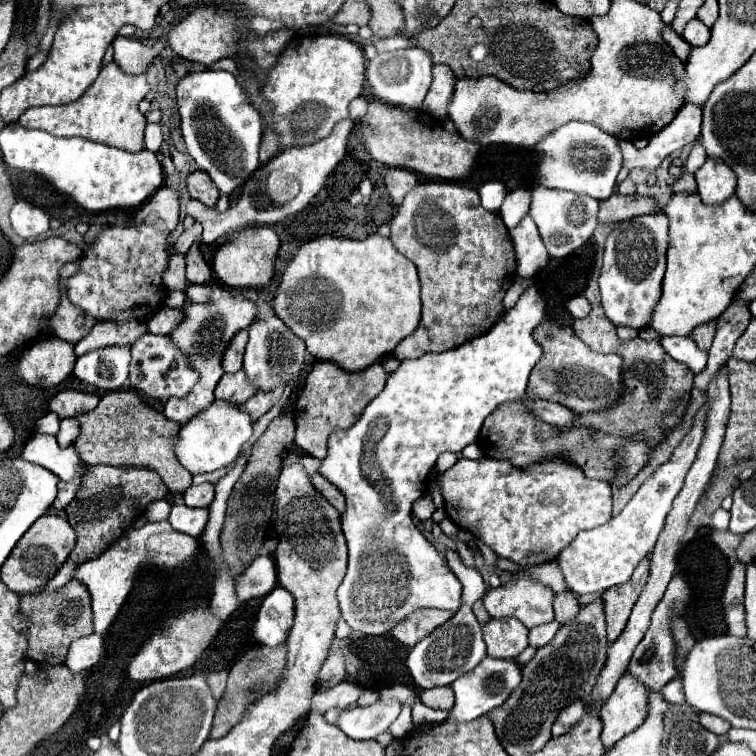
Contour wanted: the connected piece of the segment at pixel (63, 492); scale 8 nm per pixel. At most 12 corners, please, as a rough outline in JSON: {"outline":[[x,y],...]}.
{"outline":[[59,481],[59,493],[53,507],[63,513],[63,509],[73,501],[79,481]]}

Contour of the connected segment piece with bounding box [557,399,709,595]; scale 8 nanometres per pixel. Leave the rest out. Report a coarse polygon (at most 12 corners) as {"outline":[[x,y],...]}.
{"outline":[[709,399],[617,517],[561,551],[571,591],[603,593],[653,551],[701,447]]}

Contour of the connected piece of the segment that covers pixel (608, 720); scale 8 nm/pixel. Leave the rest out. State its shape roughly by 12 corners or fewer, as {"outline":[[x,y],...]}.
{"outline":[[625,673],[601,705],[605,749],[647,715],[647,691]]}

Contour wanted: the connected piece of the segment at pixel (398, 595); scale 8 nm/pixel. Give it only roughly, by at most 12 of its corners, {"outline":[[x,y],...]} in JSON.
{"outline":[[531,285],[489,333],[403,359],[319,473],[345,497],[341,617],[387,635],[462,585],[413,525],[443,451],[525,395]]}

